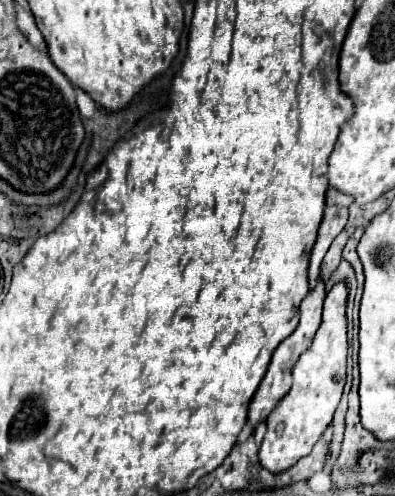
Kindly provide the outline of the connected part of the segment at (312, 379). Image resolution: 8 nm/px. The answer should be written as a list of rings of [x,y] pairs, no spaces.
[[[336,282],[324,300],[322,324],[312,340],[312,346],[300,356],[292,370],[294,384],[290,392],[278,402],[274,412],[268,416],[268,430],[262,440],[258,458],[260,464],[270,472],[282,472],[294,466],[302,456],[308,456],[314,444],[324,434],[324,430],[328,428],[328,424],[332,422],[346,382],[346,300],[348,284]]]

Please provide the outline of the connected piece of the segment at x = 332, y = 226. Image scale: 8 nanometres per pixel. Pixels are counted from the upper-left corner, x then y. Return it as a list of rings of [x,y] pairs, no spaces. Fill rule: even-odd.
[[[328,206],[326,208],[324,220],[320,224],[320,230],[318,230],[318,240],[316,240],[312,256],[310,256],[310,266],[308,266],[310,288],[314,288],[314,282],[316,282],[318,272],[320,272],[322,258],[328,252],[330,244],[334,242],[334,238],[342,232],[342,228],[346,224],[346,218],[348,218],[348,208],[342,208],[342,206]]]

